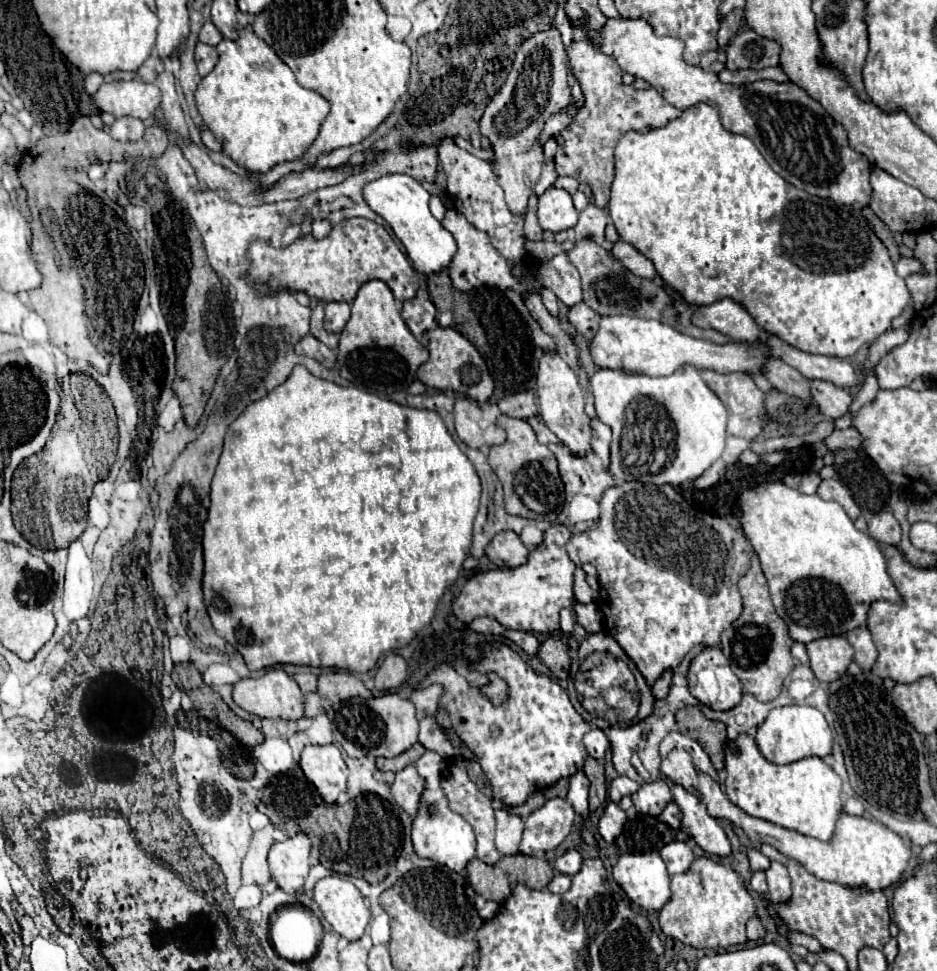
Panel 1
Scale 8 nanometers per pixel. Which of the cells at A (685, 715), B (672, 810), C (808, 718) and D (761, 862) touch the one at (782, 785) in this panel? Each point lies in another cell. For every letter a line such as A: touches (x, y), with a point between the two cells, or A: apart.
A: touches (723, 754)
B: apart
C: touches (776, 762)
D: apart

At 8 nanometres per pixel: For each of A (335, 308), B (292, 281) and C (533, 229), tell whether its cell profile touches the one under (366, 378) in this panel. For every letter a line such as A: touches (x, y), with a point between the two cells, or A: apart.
A: touches (347, 319)
B: touches (383, 282)
C: apart

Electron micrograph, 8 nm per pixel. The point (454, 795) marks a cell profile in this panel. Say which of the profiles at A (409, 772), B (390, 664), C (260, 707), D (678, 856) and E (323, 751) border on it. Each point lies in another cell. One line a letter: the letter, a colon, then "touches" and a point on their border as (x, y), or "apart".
A: apart
B: apart
C: apart
D: apart
E: apart

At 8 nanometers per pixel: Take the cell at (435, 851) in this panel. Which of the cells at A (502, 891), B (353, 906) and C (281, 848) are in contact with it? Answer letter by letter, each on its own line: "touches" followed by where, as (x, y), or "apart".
A: touches (467, 863)
B: apart
C: apart

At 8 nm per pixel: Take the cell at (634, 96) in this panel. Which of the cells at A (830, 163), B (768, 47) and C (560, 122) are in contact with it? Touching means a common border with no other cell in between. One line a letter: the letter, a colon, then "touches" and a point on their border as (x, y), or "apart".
A: touches (603, 52)
B: apart
C: touches (568, 124)

